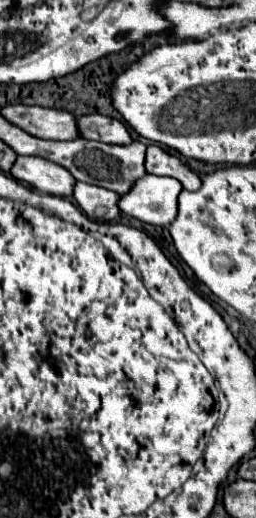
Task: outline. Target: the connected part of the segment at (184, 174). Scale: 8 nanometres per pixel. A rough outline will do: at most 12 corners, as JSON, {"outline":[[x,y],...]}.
{"outline":[[159,145],[147,147],[145,171],[197,191],[199,175]]}

